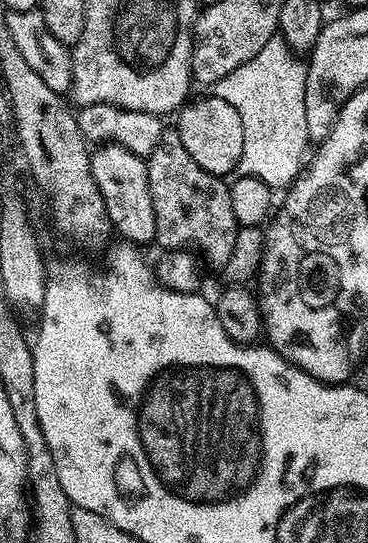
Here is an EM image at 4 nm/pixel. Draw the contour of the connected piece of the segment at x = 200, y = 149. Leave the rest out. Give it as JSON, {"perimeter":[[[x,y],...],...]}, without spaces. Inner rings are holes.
{"perimeter":[[[209,95],[184,104],[177,112],[178,123],[174,129],[179,133],[182,145],[189,150],[190,157],[201,165],[202,169],[221,177],[231,174],[241,159],[243,142],[242,117],[222,98]]]}

